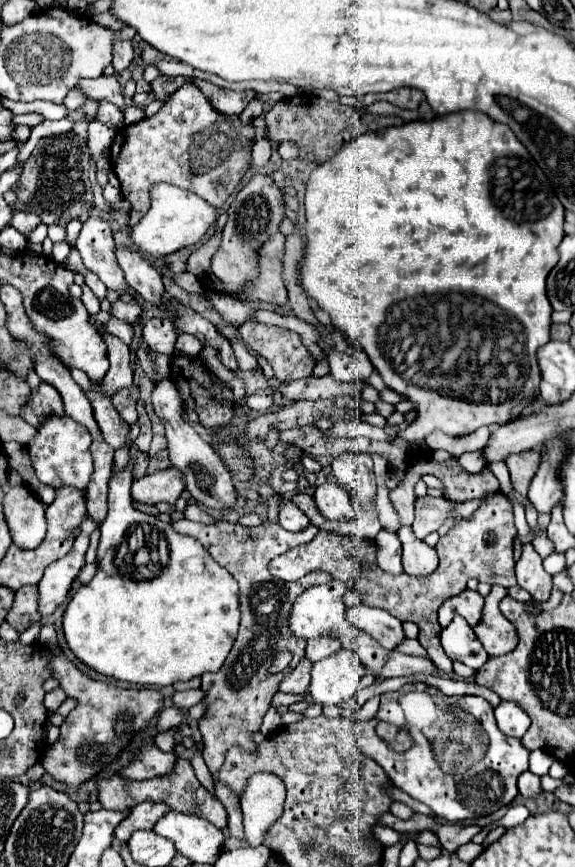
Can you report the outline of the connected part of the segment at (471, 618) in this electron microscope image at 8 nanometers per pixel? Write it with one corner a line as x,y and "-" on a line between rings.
464,590
462,594
446,600
438,610
440,626
446,628
454,616
462,616
470,626
476,626
482,616
482,596
474,590

